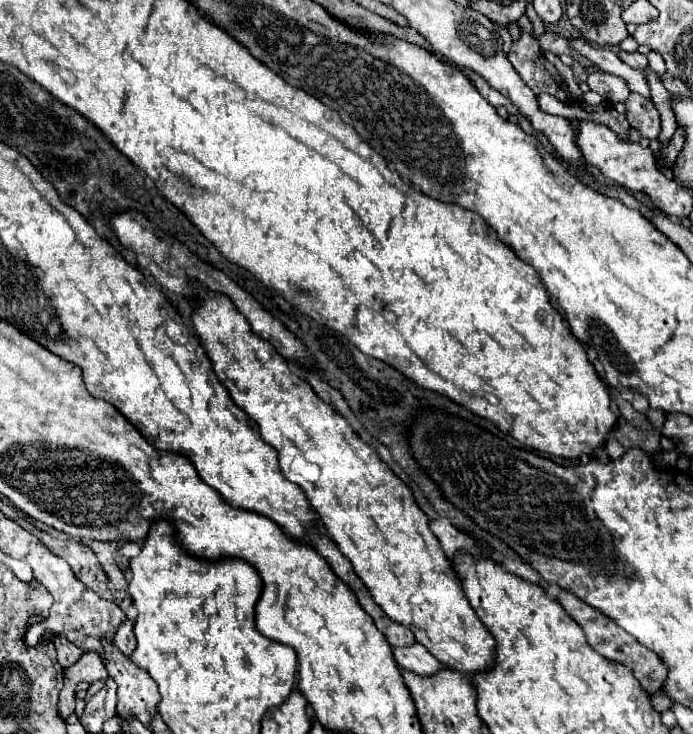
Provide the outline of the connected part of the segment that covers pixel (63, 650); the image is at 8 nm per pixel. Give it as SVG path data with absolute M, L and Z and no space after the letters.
M54 637L54 645L56 645L56 651L58 651L60 665L64 669L74 665L80 659L80 655L82 655L82 651L76 645L72 645L70 641L64 641L64 637Z

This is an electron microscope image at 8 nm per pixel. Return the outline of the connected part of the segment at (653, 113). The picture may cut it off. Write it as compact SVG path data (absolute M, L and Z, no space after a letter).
M632 93L626 101L626 115L630 125L644 137L656 139L660 133L660 113L656 111L654 103L638 93Z

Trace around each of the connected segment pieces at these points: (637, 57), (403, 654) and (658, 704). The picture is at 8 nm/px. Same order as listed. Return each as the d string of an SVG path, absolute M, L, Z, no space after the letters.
M618 51L618 57L620 57L620 61L624 61L626 65L646 65L646 57L640 55L638 51L634 51L634 53Z
M414 643L408 649L394 649L394 657L402 669L420 677L432 677L442 669L440 661L436 661L420 643Z
M660 690L656 692L656 695L651 695L651 704L658 713L662 713L662 711L668 711L674 701L663 690Z

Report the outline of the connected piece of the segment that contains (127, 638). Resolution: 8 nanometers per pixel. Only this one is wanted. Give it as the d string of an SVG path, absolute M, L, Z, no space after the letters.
M124 621L124 625L120 625L116 637L114 637L114 645L126 655L130 657L136 649L136 637L134 637L134 631L132 631L132 623L130 621Z

